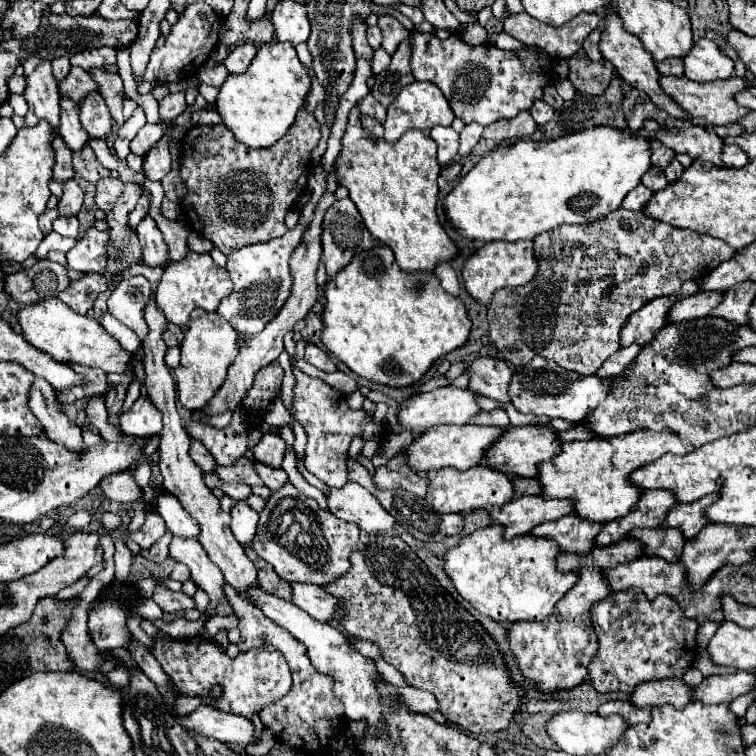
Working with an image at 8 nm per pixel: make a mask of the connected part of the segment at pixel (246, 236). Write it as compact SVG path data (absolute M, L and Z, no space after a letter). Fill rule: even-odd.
M306 103L300 107L294 125L288 133L276 141L270 149L250 149L232 139L232 133L222 125L196 125L182 137L182 165L180 175L188 185L188 195L180 203L182 215L186 223L198 235L212 241L216 249L224 255L252 243L264 243L274 237L284 235L288 229L284 225L286 211L298 201L300 193L306 189L308 179L308 163L314 147L320 141L320 125L312 113L306 111Z

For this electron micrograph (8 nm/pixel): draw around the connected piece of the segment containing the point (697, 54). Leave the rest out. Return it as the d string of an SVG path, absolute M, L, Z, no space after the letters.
M700 39L684 55L684 75L692 81L728 79L734 73L734 61L726 57L720 47L710 39Z

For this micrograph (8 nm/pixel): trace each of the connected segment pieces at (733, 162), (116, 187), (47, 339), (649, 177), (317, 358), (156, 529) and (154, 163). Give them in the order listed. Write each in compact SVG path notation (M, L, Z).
M724 145L722 163L726 167L742 167L748 163L748 155L744 155L744 151L740 151L740 147L736 147L736 145Z
M104 177L96 183L96 205L98 209L102 209L104 213L108 213L116 199L122 195L122 189L124 189L124 183L120 179L114 179L114 177Z
M48 297L40 299L38 303L24 305L16 319L22 327L22 337L36 349L52 355L56 361L74 361L86 367L98 367L106 373L116 373L124 371L126 363L132 359L132 353L124 351L96 319L72 311L58 297Z
M650 167L650 169L644 173L642 183L644 183L648 189L652 189L652 191L660 191L660 189L664 189L664 187L668 185L668 181L664 179L664 171L658 169L658 167Z
M312 343L306 345L306 355L304 355L304 359L306 359L310 365L314 365L314 367L326 371L326 373L336 371L336 365L334 365L334 361L328 357L328 353L324 353L322 349L318 349L318 347L312 345Z
M150 511L150 513L146 515L144 525L142 525L136 533L132 533L130 539L132 539L134 543L138 543L142 549L150 549L164 533L166 533L166 523L164 523L164 519L162 519L156 511Z
M164 135L144 157L144 165L142 165L142 173L146 175L146 179L150 181L162 181L162 177L170 171L170 151L168 151L168 143L170 143L170 135Z

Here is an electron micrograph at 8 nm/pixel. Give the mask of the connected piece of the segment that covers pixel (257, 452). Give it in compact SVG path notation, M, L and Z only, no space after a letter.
M264 433L262 439L252 447L252 453L254 459L260 459L272 467L280 467L286 453L286 443L278 433Z

